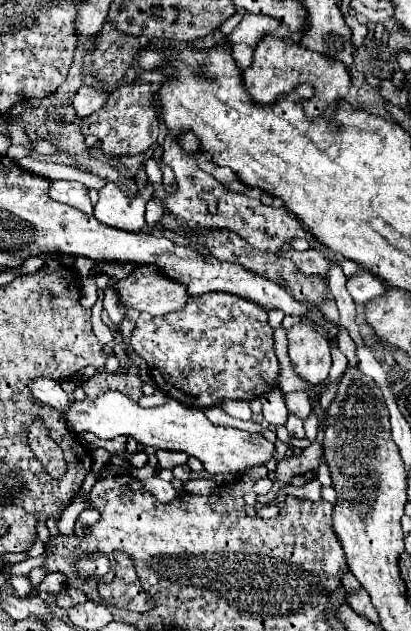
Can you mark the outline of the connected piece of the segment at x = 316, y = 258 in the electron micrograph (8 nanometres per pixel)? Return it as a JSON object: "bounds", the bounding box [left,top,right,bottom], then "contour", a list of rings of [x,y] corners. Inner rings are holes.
{"bounds":[281,248,329,278],"contour":[[[313,248],[305,250],[305,252],[289,250],[289,252],[281,252],[281,256],[291,258],[303,274],[319,274],[319,276],[323,276],[323,278],[327,276],[329,262],[327,262],[325,254],[319,252],[319,250],[313,250]]]}

